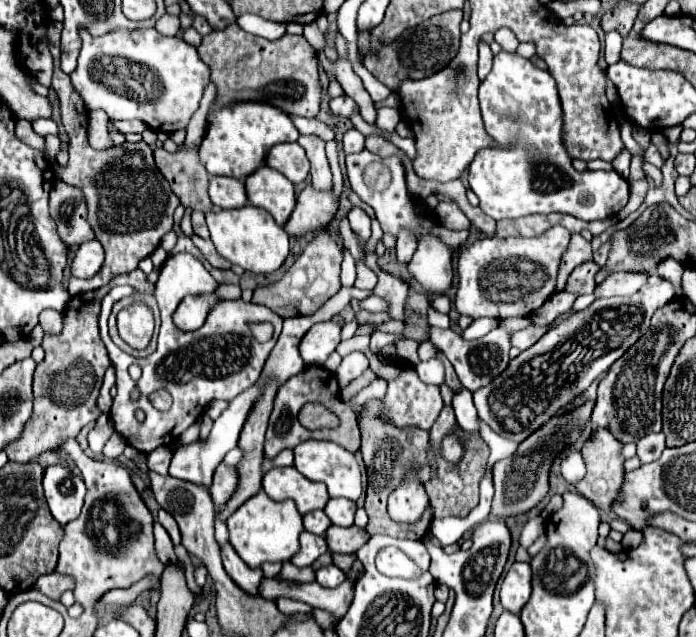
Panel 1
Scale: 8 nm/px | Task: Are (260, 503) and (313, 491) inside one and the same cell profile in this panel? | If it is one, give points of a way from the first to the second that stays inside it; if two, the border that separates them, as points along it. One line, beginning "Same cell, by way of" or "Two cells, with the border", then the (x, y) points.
Two cells, with the border (262, 489), (269, 498), (277, 502), (288, 499), (294, 500), (297, 510), (302, 515)

